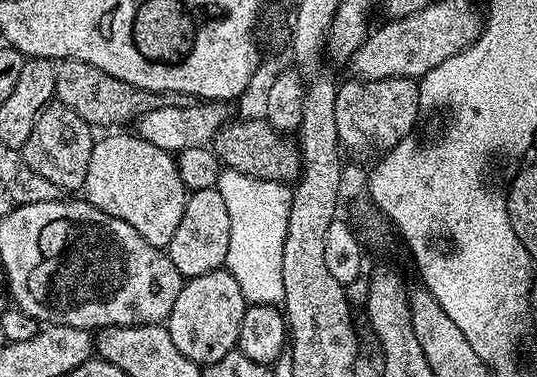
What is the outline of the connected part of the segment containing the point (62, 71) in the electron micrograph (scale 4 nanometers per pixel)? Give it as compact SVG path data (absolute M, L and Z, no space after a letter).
M65 59L56 63L56 99L62 105L74 109L93 129L116 129L119 123L136 121L141 115L154 109L162 109L166 105L188 107L194 102L193 96L183 95L177 91L147 91L134 85L126 85L126 81L118 81L118 77L110 77L110 73L102 73L102 69L94 69L94 65L86 65L86 61Z

